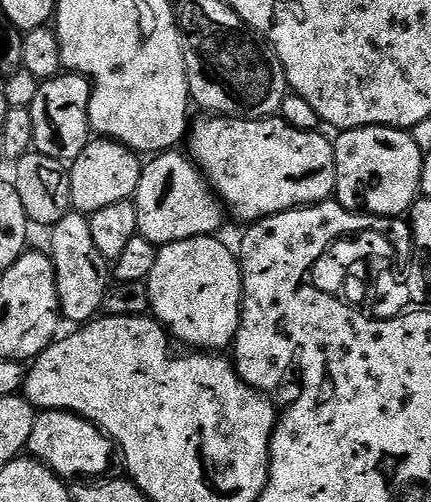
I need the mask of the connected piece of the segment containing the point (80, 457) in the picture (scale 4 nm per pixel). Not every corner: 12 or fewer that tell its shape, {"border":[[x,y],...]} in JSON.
{"border":[[69,410],[36,413],[26,453],[64,480],[114,471],[117,447]]}

